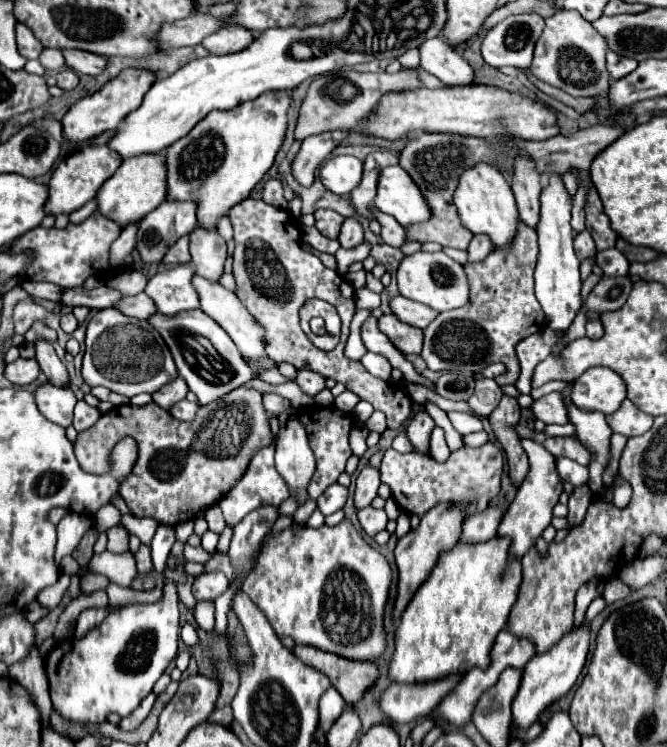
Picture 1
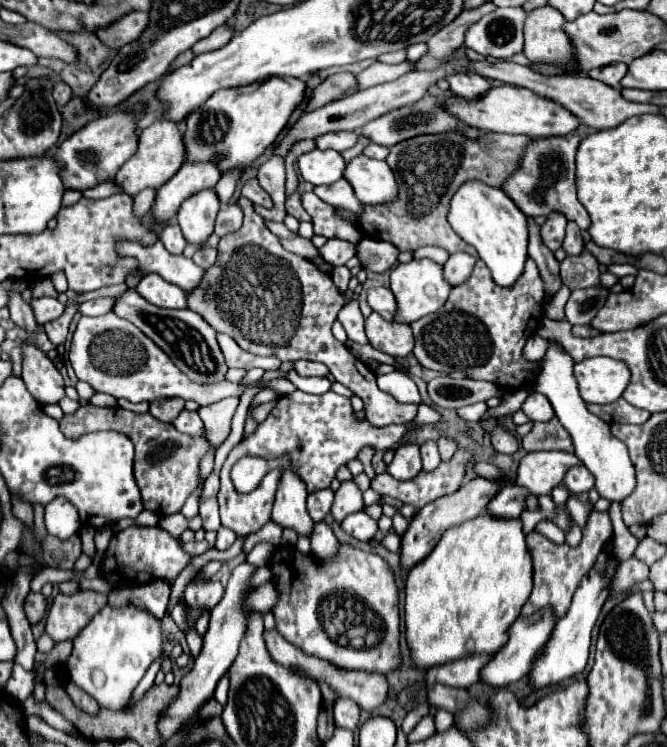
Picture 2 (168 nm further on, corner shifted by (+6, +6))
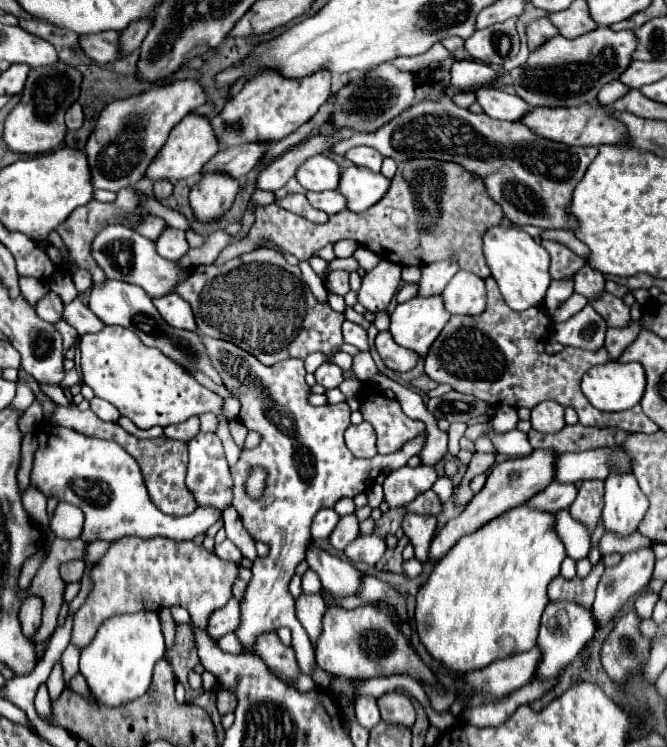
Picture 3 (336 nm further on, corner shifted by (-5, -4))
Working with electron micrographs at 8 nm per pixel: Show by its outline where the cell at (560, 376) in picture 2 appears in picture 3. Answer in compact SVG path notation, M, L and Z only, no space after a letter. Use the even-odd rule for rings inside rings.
M615 471L605 481L605 507L603 527L619 537L627 537L637 531L643 515L647 513L649 501L641 493L633 473L617 475Z

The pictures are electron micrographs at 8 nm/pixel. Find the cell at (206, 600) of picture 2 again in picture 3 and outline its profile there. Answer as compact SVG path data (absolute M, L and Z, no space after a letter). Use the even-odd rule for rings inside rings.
M231 599L225 607L217 609L209 619L209 635L211 639L219 639L227 633L235 633L235 627L239 627L239 603L237 599Z

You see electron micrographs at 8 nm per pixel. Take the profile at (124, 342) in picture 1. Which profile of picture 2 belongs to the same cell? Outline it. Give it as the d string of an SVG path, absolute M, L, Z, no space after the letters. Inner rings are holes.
M106 313L100 317L82 317L74 331L68 359L80 381L90 383L96 391L110 393L116 399L124 397L136 403L154 401L162 397L182 397L182 399L194 399L198 405L208 405L224 397L240 398L244 391L258 385L262 385L262 389L274 389L278 395L288 395L296 391L296 387L286 377L276 377L268 383L256 381L250 385L240 385L230 381L220 381L214 385L196 385L172 363L172 359L168 359L168 355L158 345L152 343L152 339L148 339L130 321L116 317L116 313Z

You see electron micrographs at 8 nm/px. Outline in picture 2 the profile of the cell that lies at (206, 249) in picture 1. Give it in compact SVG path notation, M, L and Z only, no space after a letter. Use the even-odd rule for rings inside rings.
M210 189L188 197L176 215L184 239L192 245L204 247L208 243L208 237L214 233L218 209L220 209L218 197Z

